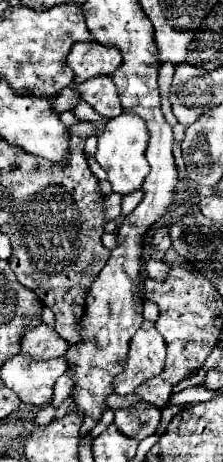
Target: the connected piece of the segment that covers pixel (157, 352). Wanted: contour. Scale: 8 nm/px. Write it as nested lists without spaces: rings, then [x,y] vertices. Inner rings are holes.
[[[143,321],[129,343],[123,371],[113,379],[117,395],[129,395],[137,385],[161,373],[165,361],[165,341],[151,321]]]

